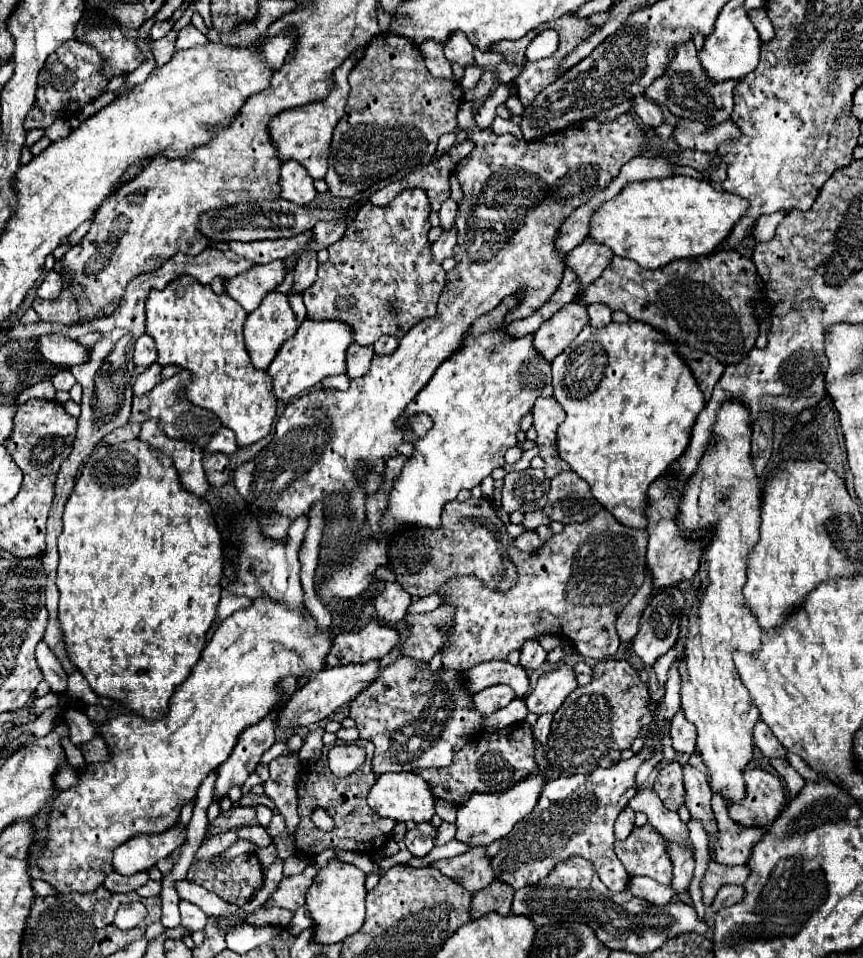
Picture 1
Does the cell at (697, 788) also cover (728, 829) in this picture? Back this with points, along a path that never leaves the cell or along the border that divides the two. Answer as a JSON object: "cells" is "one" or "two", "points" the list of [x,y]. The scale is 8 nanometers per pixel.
{"cells":"two","points":[[714,794],[712,798],[712,808],[713,811],[716,813],[719,828],[719,838],[716,844],[716,853],[714,859]]}

